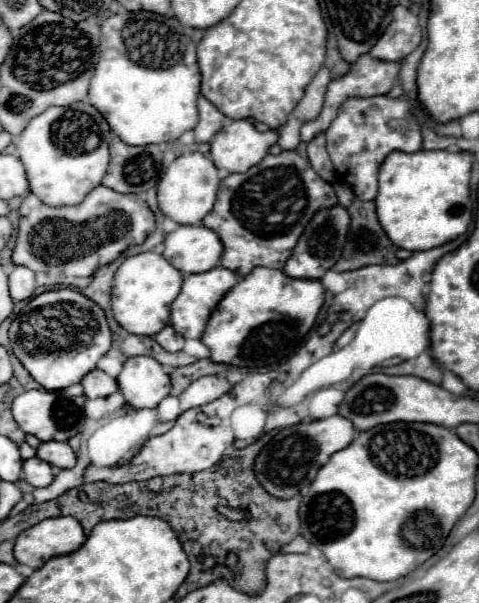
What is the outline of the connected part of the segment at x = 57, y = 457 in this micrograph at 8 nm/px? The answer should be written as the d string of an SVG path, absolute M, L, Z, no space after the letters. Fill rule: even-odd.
M46 441L36 451L38 451L38 457L42 457L42 461L46 461L58 469L70 469L76 465L76 453L70 449L68 443Z

